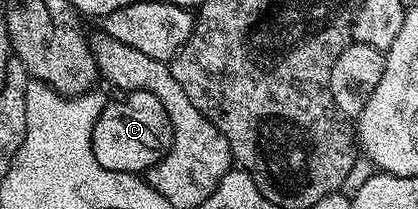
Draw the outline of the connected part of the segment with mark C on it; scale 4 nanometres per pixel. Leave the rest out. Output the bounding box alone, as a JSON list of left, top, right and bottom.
[93,91,173,175]

